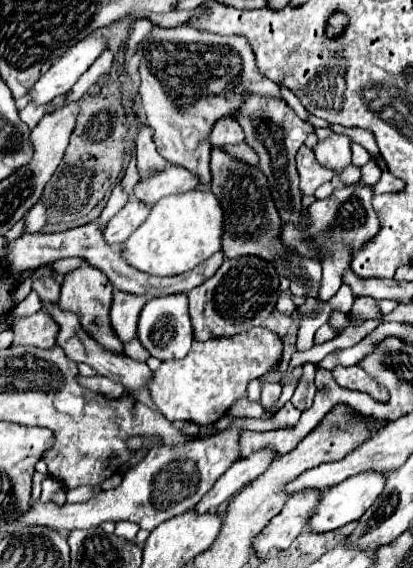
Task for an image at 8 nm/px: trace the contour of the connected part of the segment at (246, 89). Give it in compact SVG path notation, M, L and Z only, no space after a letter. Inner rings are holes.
M154 26L152 32L140 42L138 46L140 56L140 86L138 94L142 100L142 108L148 120L148 126L154 130L154 144L166 162L172 166L184 166L194 176L198 176L200 184L210 182L210 148L208 134L216 120L222 116L230 116L232 110L240 108L242 100L250 92L268 94L274 98L280 98L280 88L256 66L254 52L246 38L234 38L234 36L218 36L210 34L206 30L194 30L194 26L176 26L176 28L162 28Z

